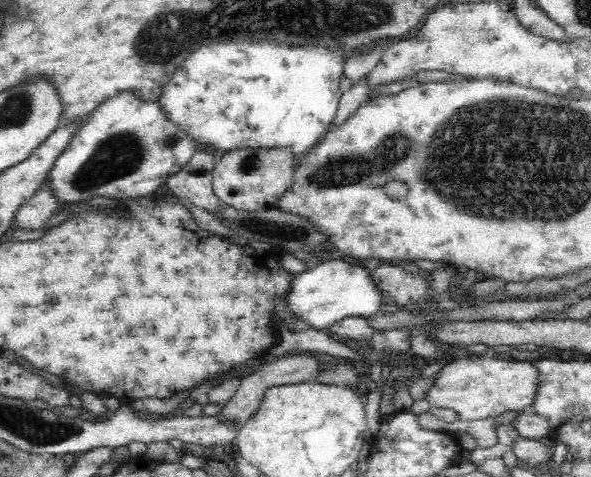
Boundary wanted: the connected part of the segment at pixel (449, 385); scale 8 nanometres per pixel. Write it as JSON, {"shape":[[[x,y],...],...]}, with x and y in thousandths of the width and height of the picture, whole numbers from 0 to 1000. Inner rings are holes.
{"shape":[[[826,736],[766,751],[738,786],[717,836],[733,853],[753,853],[772,862],[780,883],[807,883],[841,874],[856,862],[885,864],[905,841],[912,780],[900,759],[875,753],[848,753]]]}

